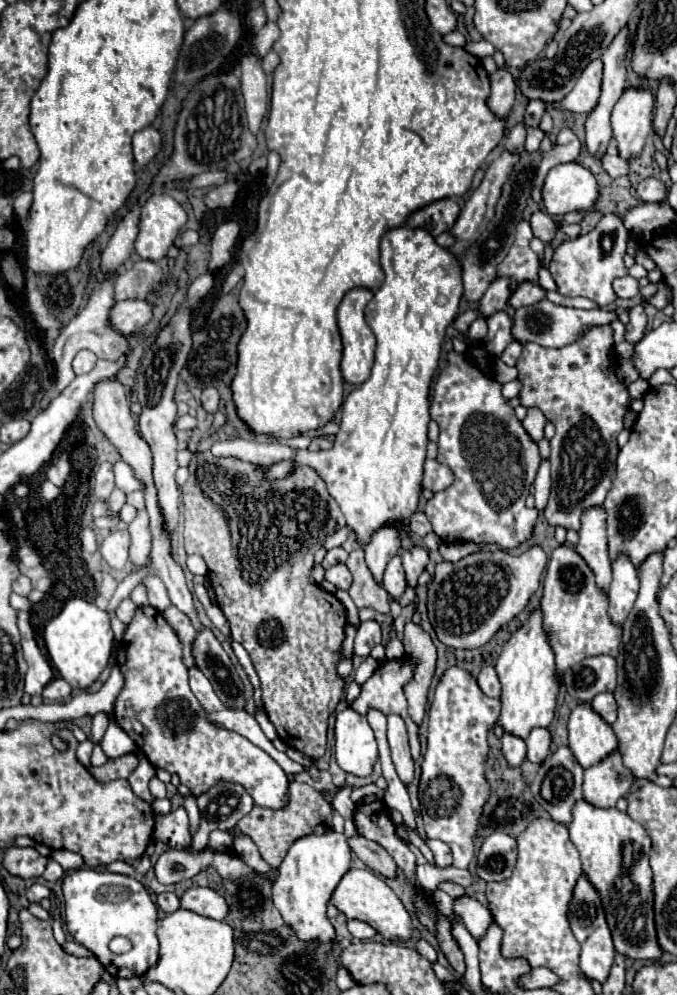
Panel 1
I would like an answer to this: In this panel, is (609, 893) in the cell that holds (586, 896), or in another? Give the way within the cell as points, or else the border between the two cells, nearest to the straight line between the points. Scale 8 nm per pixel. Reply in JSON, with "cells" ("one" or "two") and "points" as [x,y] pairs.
{"cells":"two","points":[[583,874],[588,877],[592,887],[596,889],[597,896],[600,896],[609,932],[612,934],[613,944],[617,953]]}

